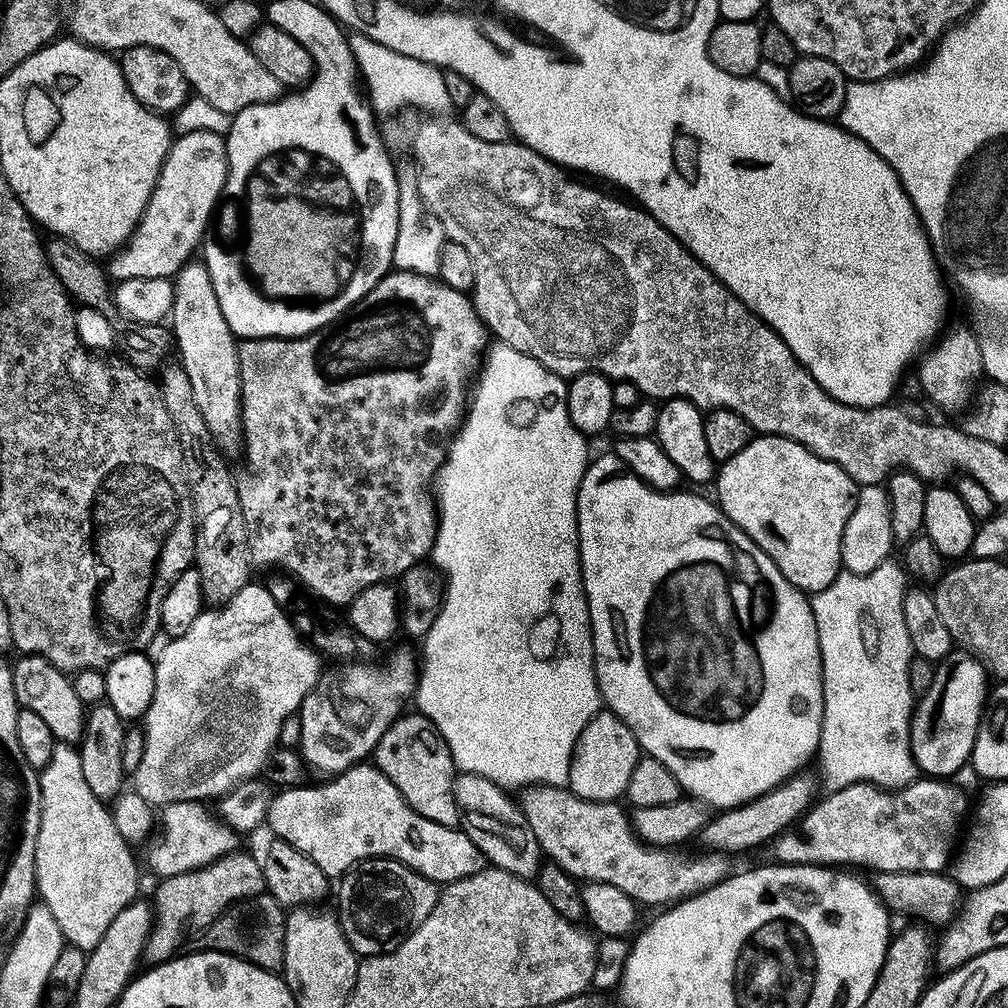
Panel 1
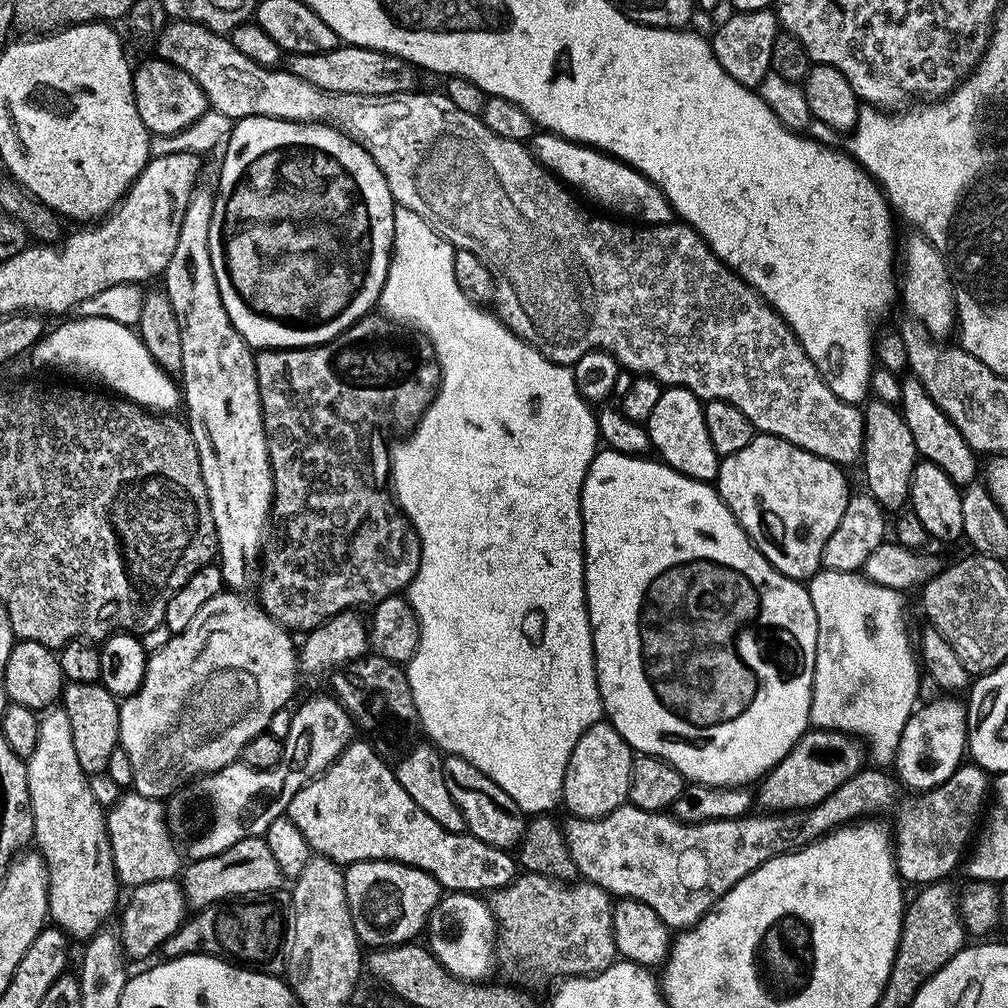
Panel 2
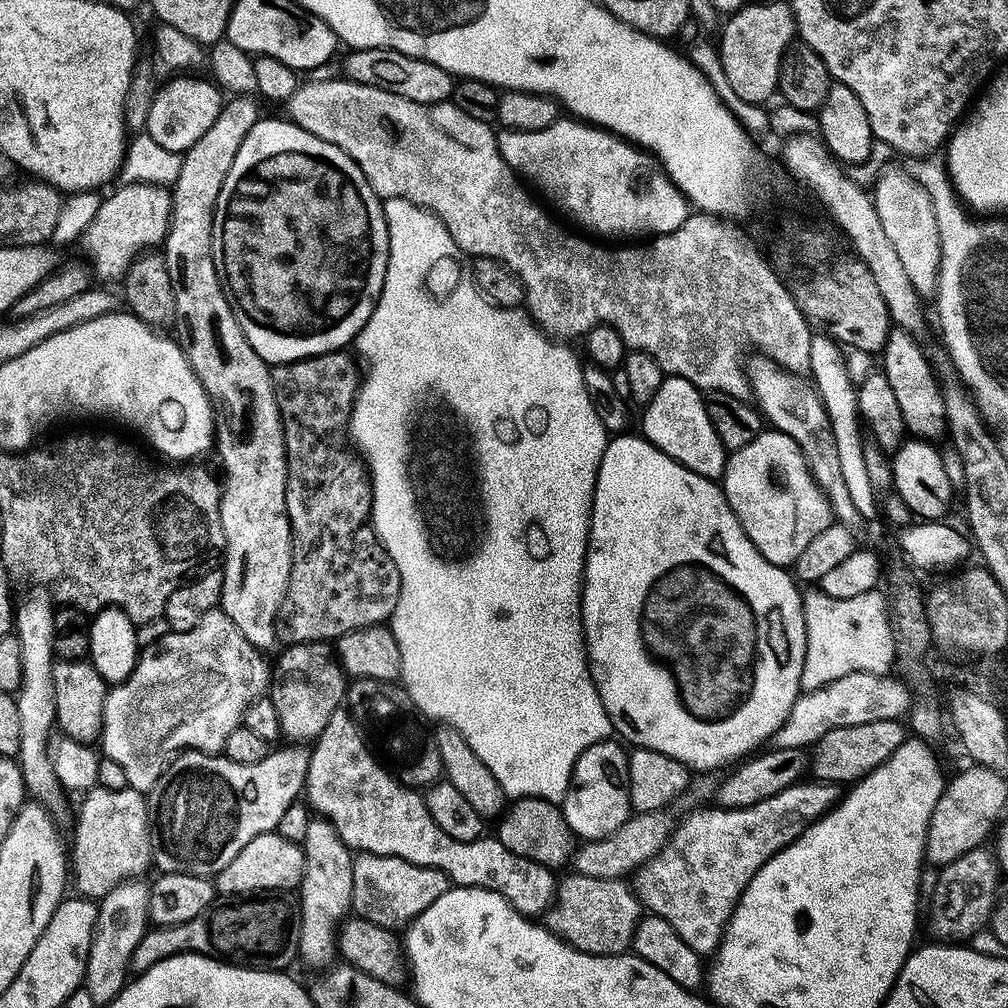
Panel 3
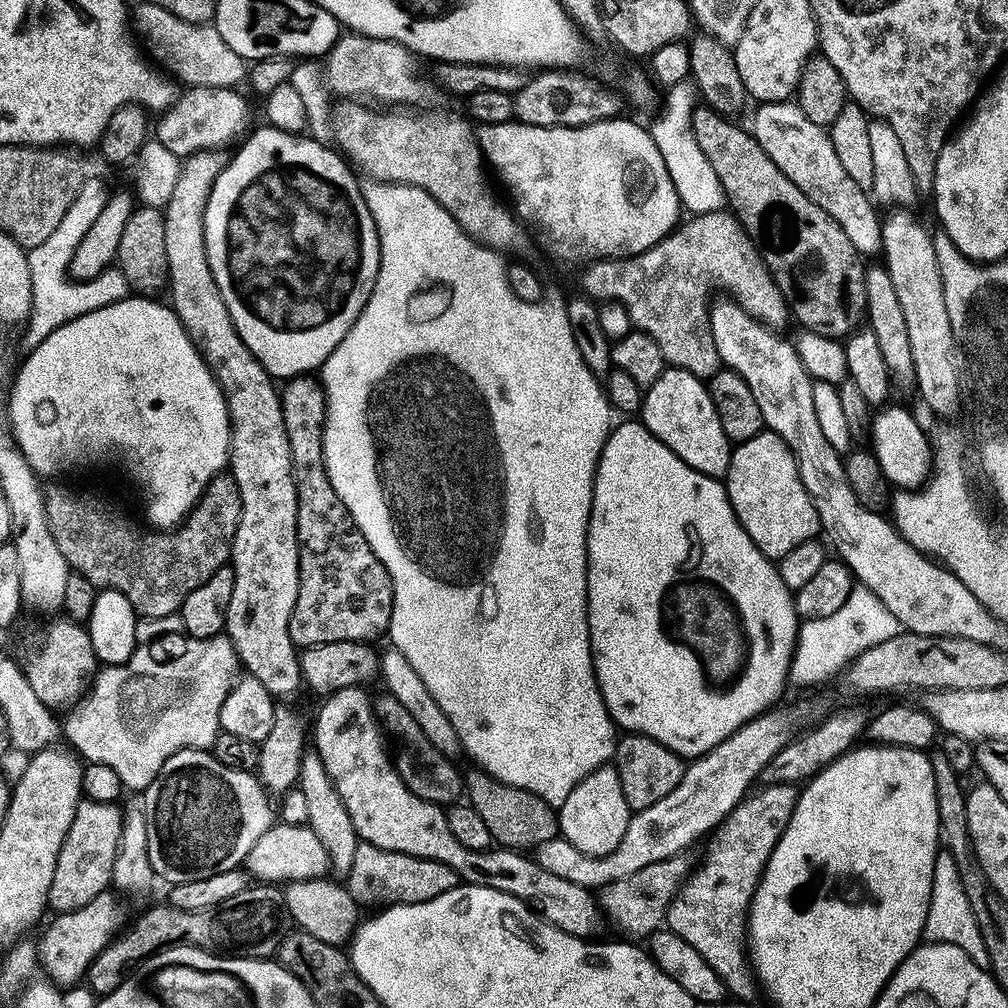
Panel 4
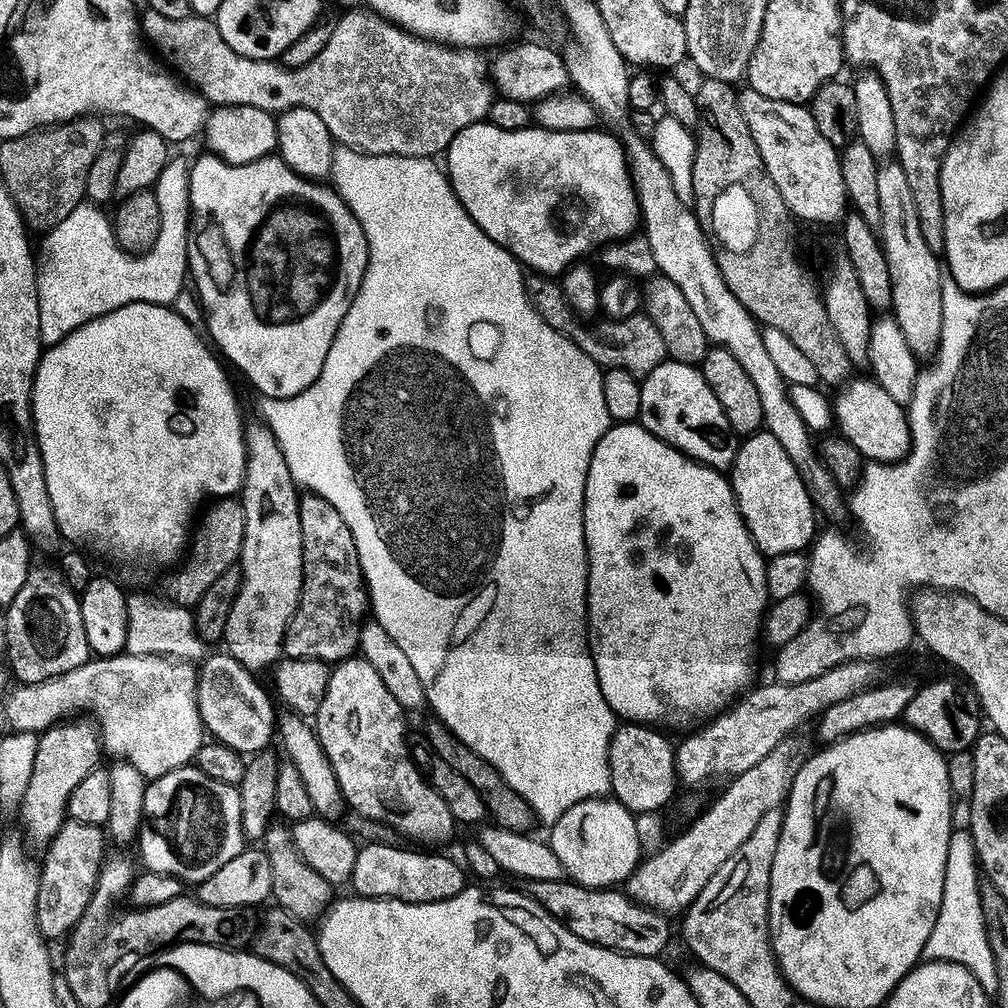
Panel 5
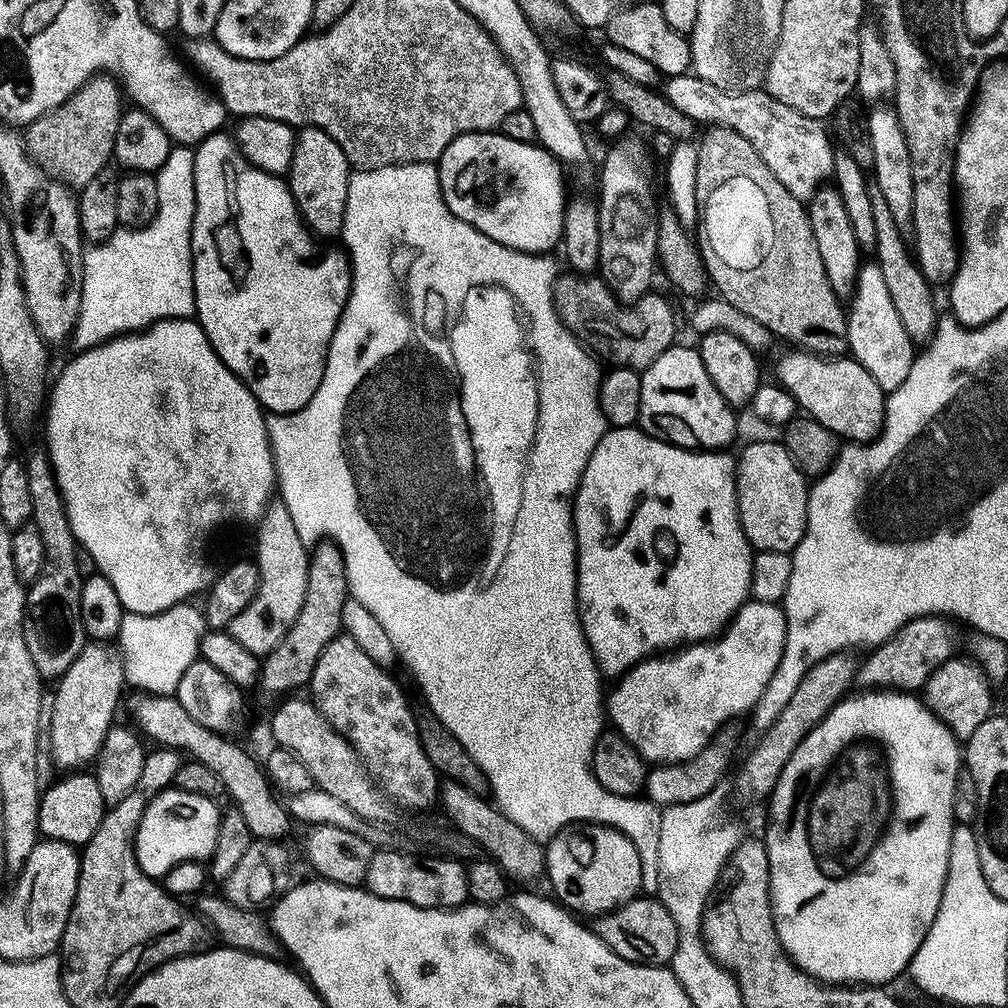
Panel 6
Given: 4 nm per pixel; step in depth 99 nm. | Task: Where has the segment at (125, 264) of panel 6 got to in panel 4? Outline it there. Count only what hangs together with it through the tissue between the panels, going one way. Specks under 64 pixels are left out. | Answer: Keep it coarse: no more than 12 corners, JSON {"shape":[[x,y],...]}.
{"shape":[[85,179],[58,230],[27,249],[25,349],[129,295],[115,266],[73,280],[71,256],[109,189]]}

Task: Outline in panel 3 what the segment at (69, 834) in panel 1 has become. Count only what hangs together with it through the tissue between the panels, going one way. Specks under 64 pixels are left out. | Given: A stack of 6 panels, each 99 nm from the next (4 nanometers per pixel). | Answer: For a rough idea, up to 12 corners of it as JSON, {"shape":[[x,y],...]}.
{"shape":[[49,593],[19,601],[14,632],[24,671],[16,702],[27,795],[64,804],[48,731],[56,622]]}

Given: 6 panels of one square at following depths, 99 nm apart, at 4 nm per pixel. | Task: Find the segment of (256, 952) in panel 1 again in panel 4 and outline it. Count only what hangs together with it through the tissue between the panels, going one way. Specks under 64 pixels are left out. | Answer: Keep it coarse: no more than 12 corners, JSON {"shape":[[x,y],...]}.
{"shape":[[276,886],[138,917],[88,968],[97,997],[165,948],[267,960],[293,927]]}

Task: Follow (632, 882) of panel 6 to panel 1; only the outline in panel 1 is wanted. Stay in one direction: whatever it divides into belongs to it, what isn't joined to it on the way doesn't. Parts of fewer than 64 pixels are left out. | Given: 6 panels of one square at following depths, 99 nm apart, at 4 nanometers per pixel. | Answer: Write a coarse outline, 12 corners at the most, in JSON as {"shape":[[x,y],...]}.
{"shape":[[601,710],[578,734],[567,787],[619,801],[640,761],[630,726]]}

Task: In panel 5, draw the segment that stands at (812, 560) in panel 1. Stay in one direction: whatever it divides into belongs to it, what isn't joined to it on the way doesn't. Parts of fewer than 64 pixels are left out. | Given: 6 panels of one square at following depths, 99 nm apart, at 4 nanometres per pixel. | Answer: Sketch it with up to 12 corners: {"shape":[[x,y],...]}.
{"shape":[[767,430],[740,440],[732,492],[765,557],[804,552],[818,509]]}

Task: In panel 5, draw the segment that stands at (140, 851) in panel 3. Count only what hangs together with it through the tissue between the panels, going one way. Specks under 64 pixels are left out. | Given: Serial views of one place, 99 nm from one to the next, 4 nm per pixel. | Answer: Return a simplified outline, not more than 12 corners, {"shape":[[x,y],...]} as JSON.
{"shape":[[69,819],[43,849],[37,926],[82,918],[104,863],[103,827]]}

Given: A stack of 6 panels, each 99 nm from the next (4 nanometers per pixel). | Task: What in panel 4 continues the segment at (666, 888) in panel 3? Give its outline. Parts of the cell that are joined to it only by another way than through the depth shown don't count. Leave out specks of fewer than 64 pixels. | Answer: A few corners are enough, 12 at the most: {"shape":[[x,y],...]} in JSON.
{"shape":[[753,791],[715,829],[667,927],[752,1000],[748,908],[794,814]]}

